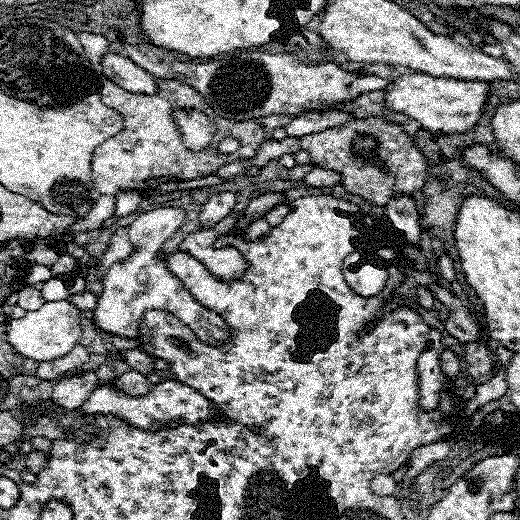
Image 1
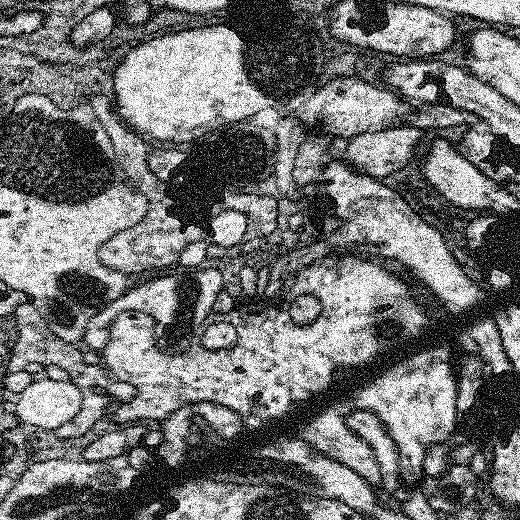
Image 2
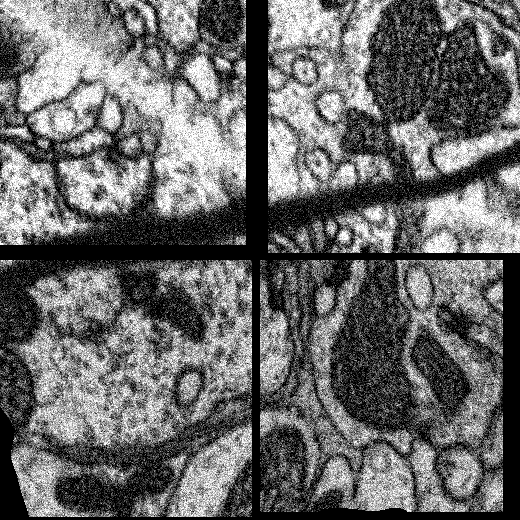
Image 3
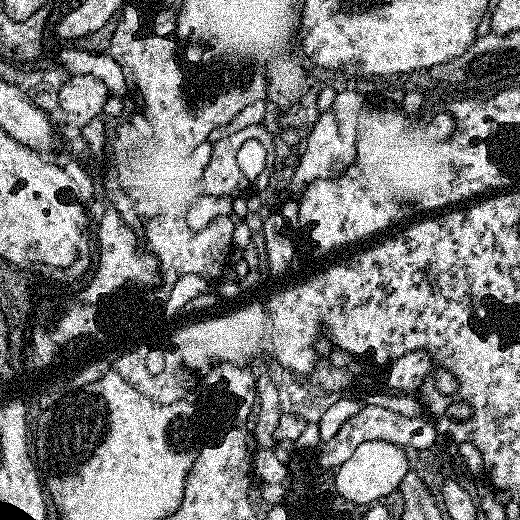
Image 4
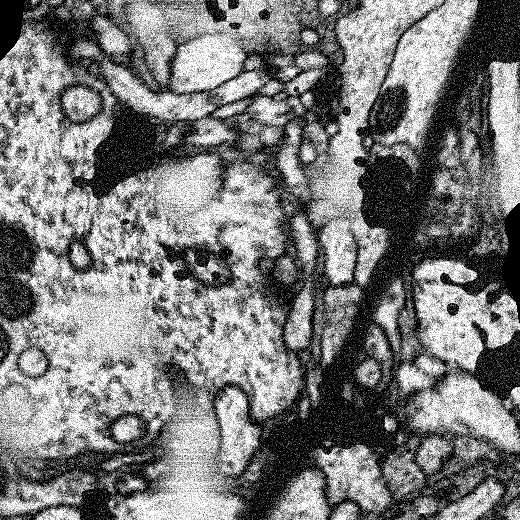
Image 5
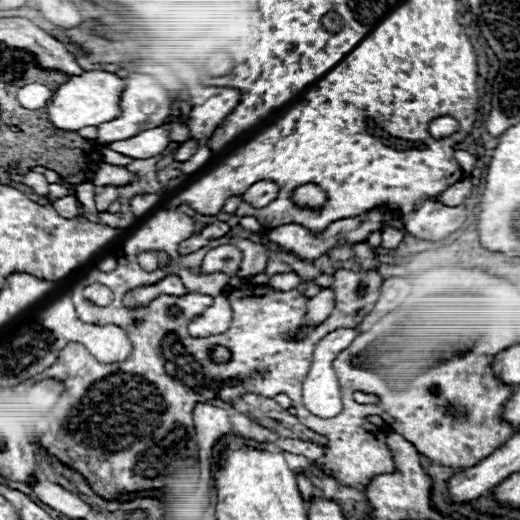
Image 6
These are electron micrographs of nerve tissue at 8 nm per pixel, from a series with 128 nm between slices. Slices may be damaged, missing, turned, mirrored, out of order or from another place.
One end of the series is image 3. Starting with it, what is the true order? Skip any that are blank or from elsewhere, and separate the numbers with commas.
3, 6, 4, 5, 1, 2

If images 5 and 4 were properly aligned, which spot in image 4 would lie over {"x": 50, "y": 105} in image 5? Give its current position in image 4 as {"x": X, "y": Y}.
{"x": 489, "y": 411}

